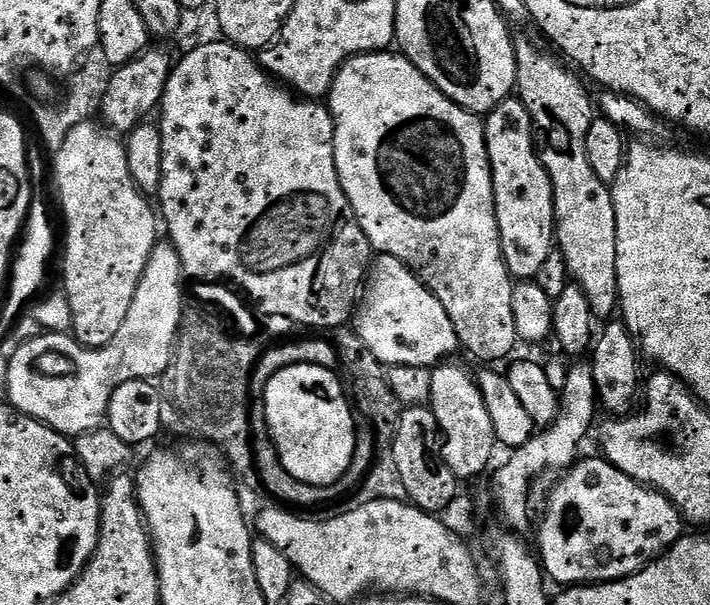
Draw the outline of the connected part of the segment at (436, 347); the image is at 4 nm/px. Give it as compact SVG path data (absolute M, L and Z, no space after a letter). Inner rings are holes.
M377 255L369 267L361 304L354 316L357 337L384 366L435 367L459 349L453 323L433 294L393 255Z

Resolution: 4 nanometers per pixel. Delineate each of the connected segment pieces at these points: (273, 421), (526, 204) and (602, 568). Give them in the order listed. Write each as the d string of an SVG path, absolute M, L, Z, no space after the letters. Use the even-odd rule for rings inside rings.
M296 364L279 370L266 386L265 421L282 466L302 483L328 487L346 474L355 458L356 420L337 373L321 364Z
M509 98L487 113L483 126L492 167L500 245L508 273L517 281L535 280L554 251L556 211L552 182L540 160L532 118L519 98Z
M577 459L559 477L561 480L553 486L548 505L544 508L544 517L540 520L538 559L553 585L609 584L632 576L668 551L686 528L679 510L661 492L622 474L622 470L615 468L609 460L584 459Z

